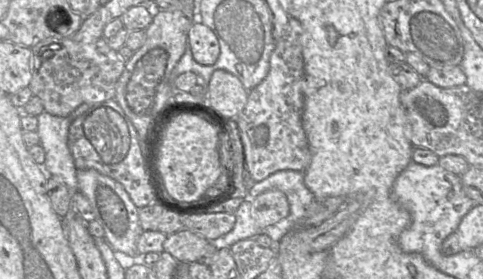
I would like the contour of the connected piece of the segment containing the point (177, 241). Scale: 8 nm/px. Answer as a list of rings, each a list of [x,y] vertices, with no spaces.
[[[181,230],[167,235],[163,249],[179,262],[195,262],[203,255],[208,243],[207,239],[189,230]]]

